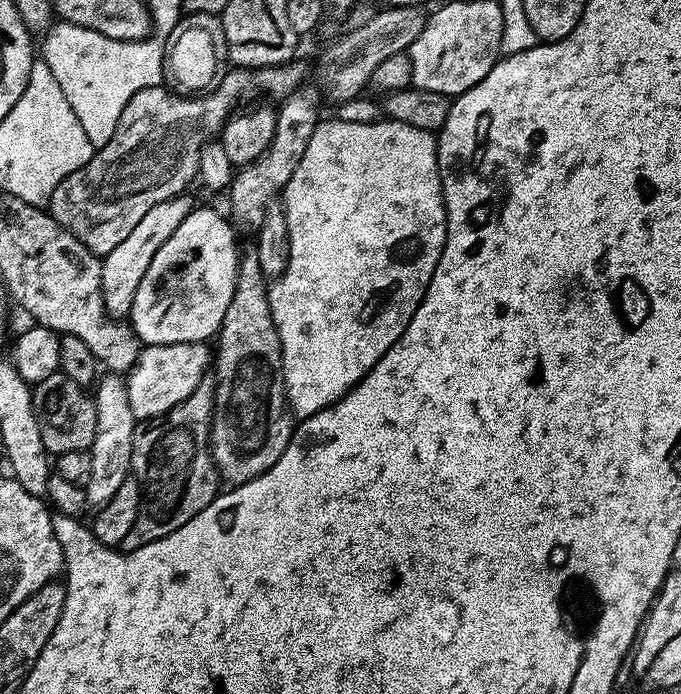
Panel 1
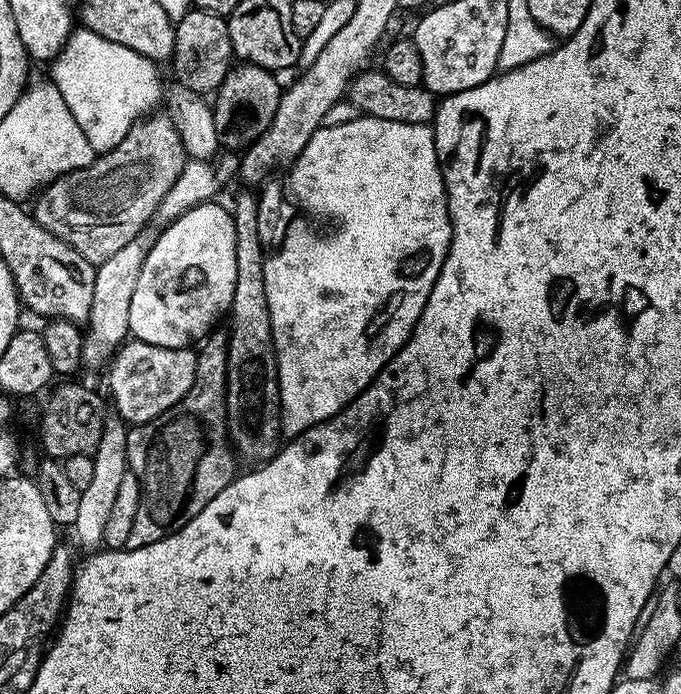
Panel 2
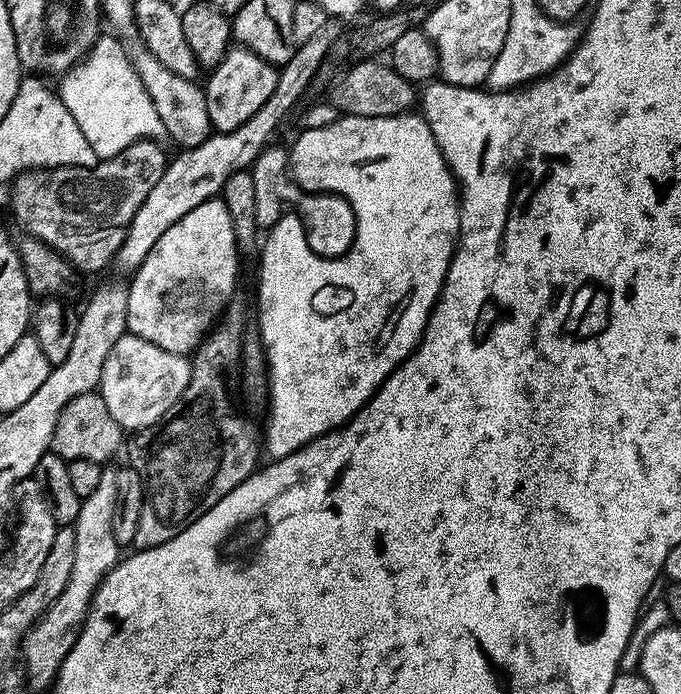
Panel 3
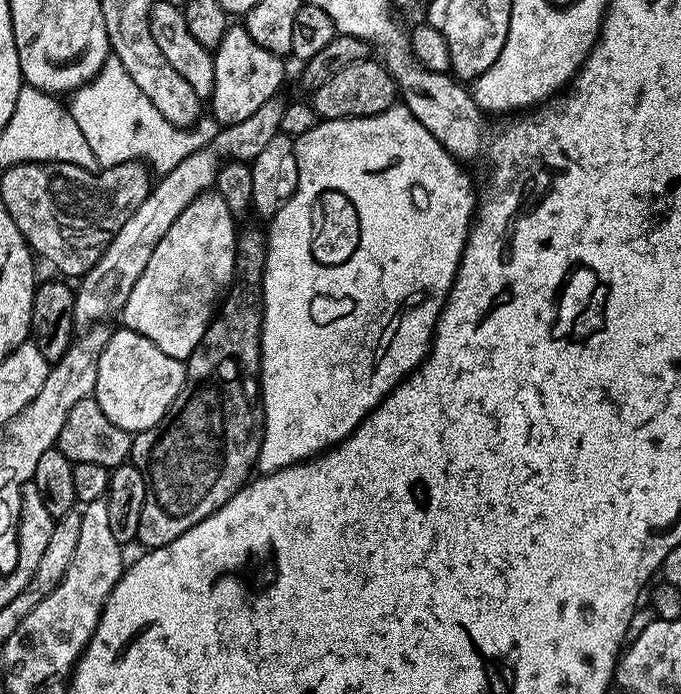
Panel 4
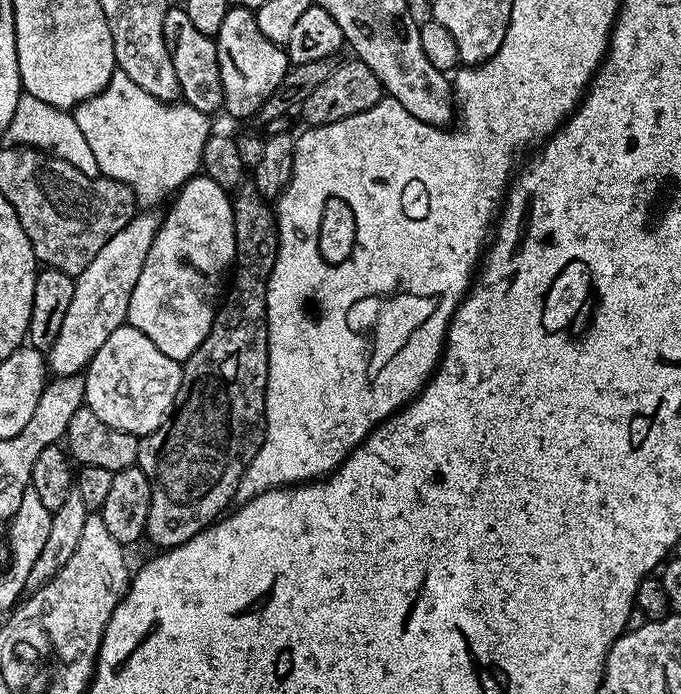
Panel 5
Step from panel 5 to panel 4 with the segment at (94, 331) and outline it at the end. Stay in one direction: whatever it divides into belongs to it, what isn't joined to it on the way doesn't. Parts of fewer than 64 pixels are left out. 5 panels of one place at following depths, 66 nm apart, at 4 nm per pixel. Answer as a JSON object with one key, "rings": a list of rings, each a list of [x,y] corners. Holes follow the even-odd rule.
{"rings":[[[273,98],[262,102],[250,118],[243,122],[234,122],[219,129],[213,135],[212,142],[204,148],[199,148],[174,166],[174,170],[163,173],[160,180],[151,185],[146,199],[130,218],[118,230],[118,234],[105,246],[100,253],[98,262],[90,271],[84,273],[75,289],[76,301],[74,302],[75,327],[83,330],[91,328],[94,324],[111,321],[111,316],[123,313],[124,304],[130,298],[130,290],[134,290],[134,282],[142,278],[142,270],[146,270],[146,262],[150,262],[150,254],[158,242],[174,226],[178,214],[190,206],[194,198],[209,191],[215,185],[216,175],[220,169],[222,158],[229,160],[242,160],[251,162],[258,158],[259,152],[270,142],[270,138],[281,135],[280,123],[284,120],[284,104],[280,98]]]}

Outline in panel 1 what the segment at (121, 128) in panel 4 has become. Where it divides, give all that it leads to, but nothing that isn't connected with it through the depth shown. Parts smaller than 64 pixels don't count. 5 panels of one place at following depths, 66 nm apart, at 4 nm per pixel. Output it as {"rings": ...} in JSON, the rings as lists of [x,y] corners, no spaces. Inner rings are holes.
{"rings":[[[63,22],[57,23],[44,38],[42,59],[49,64],[51,73],[58,80],[95,149],[110,142],[122,118],[122,110],[134,94],[164,84],[165,41],[157,38],[115,40],[106,38],[106,34]]]}

